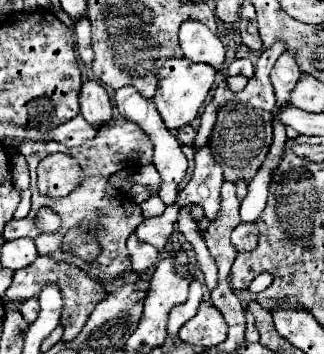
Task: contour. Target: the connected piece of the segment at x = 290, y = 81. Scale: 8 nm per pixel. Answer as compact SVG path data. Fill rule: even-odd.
M284 52L276 60L272 74L270 74L274 92L276 92L276 108L272 110L272 114L278 114L282 108L290 106L290 92L296 86L296 82L300 80L300 74L302 72L300 72L300 66L298 66L294 54Z

